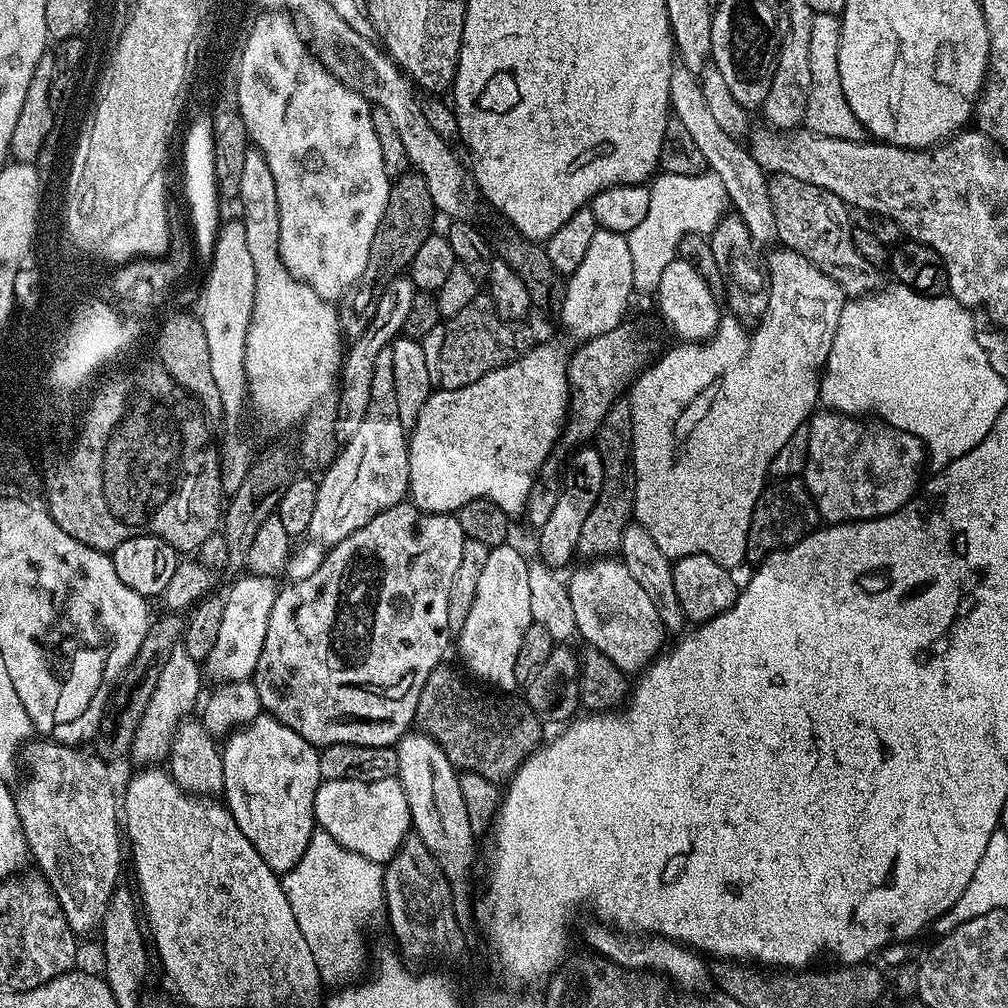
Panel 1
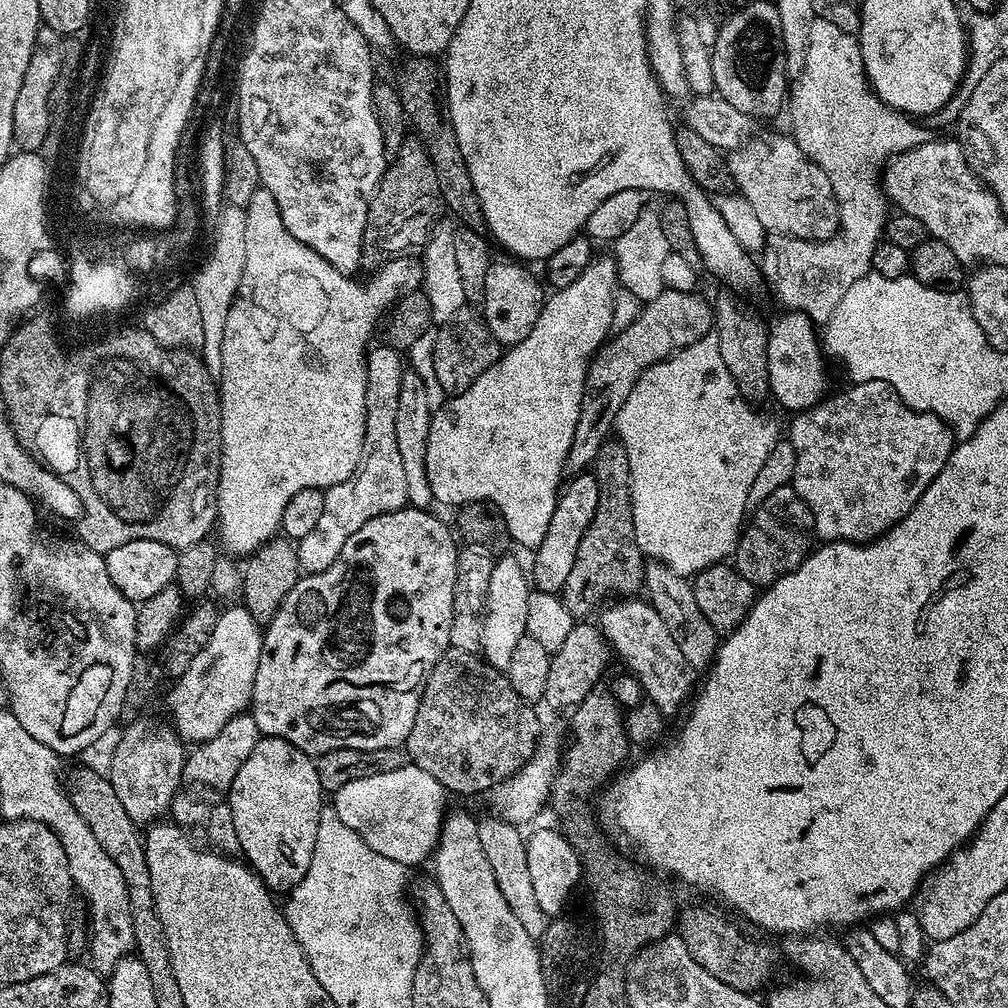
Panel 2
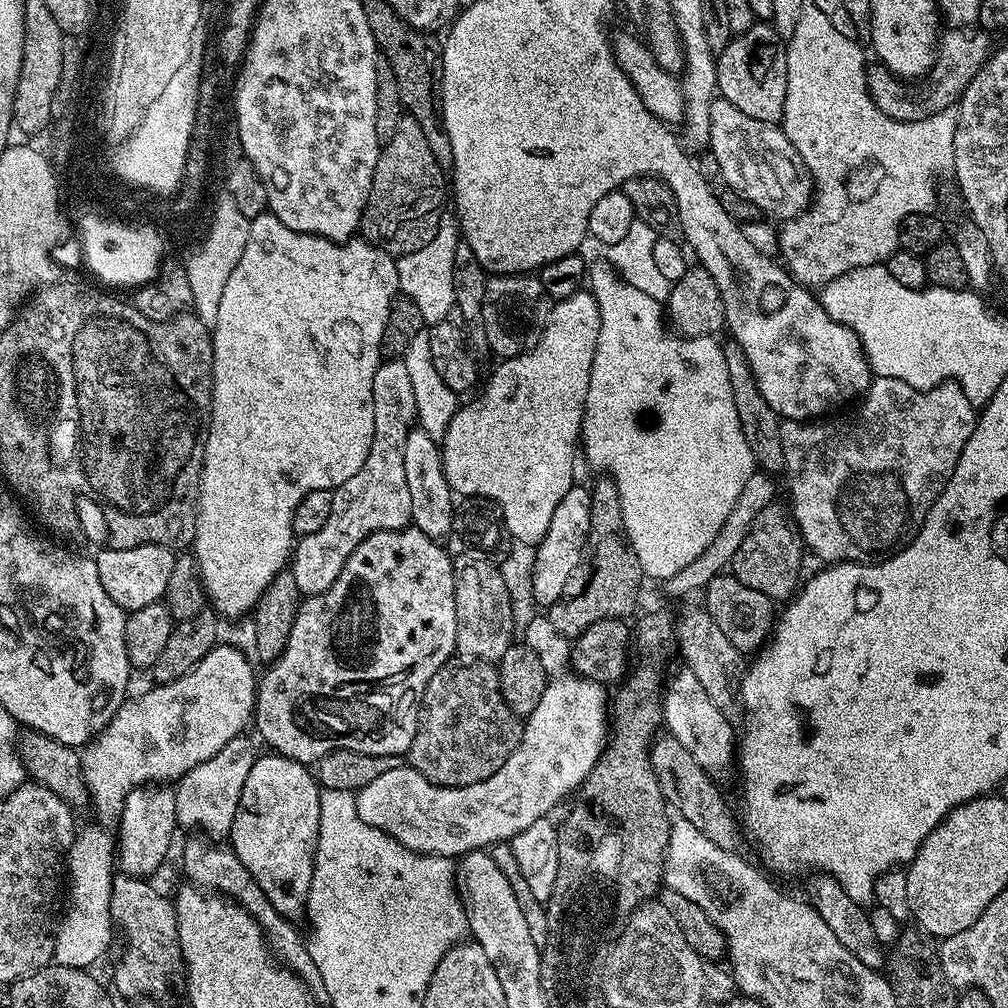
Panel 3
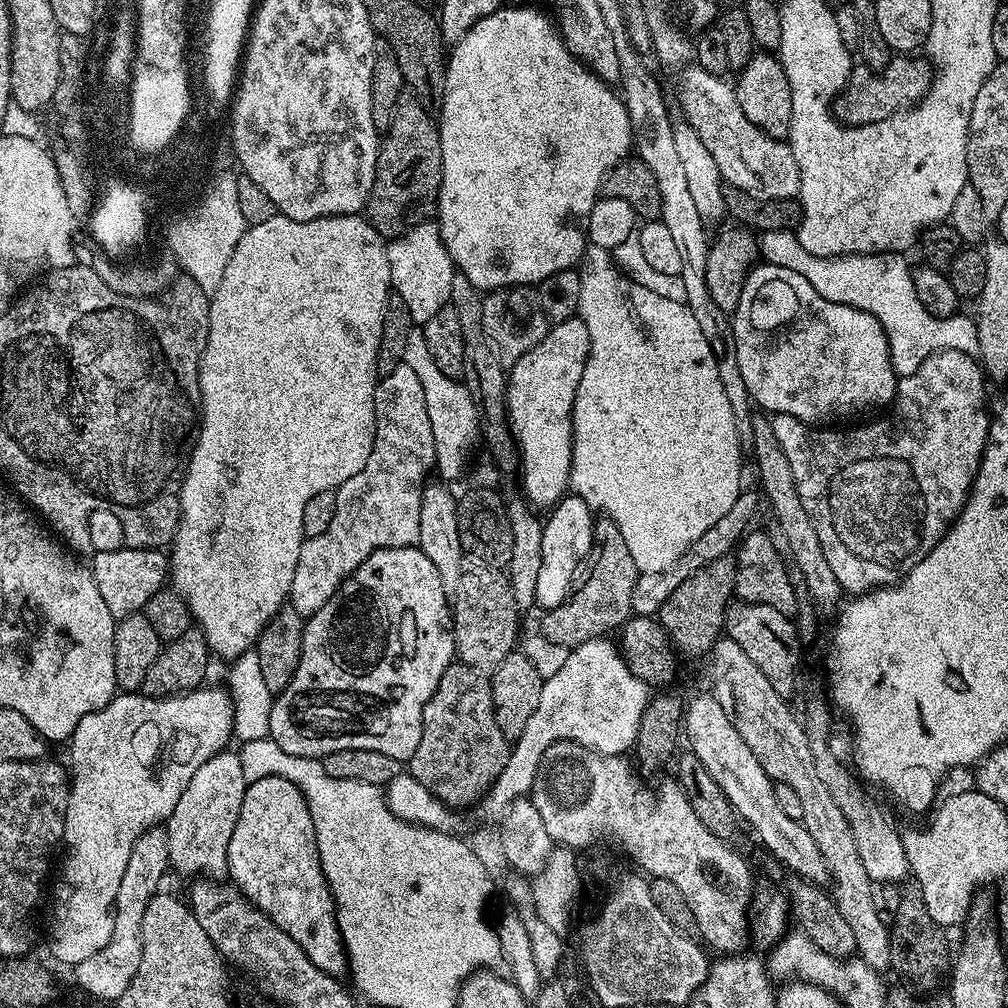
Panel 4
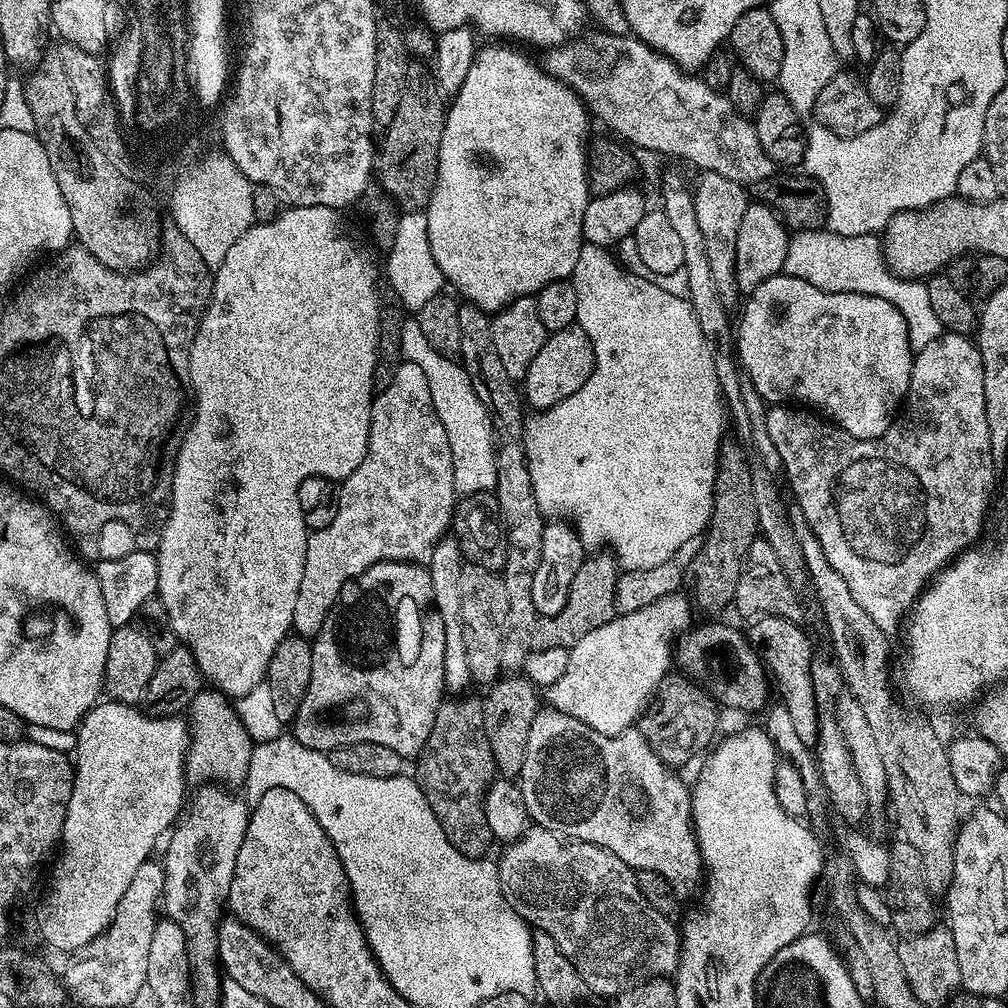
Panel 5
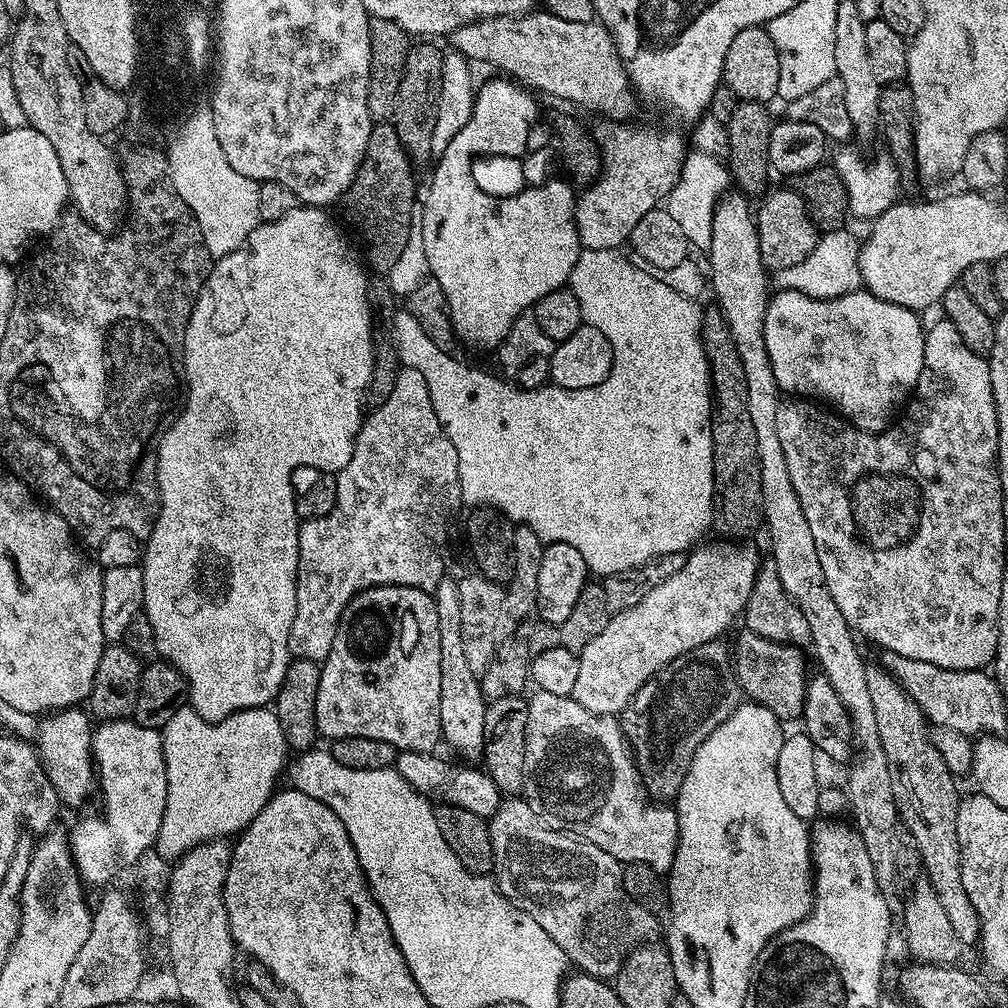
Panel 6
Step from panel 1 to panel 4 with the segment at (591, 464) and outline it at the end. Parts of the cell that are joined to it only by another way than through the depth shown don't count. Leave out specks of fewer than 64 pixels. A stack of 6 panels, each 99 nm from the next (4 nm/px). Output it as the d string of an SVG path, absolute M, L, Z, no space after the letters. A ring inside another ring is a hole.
M565 495L551 509L549 520L543 521L542 530L542 566L538 569L538 586L536 587L536 604L547 610L558 606L568 596L580 565L588 557L592 545L593 509L589 508L581 496Z

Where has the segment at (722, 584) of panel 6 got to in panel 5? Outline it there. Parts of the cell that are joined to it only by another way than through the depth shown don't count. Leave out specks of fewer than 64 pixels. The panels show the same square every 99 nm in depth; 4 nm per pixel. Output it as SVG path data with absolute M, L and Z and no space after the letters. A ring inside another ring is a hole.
M673 594L642 610L625 616L617 614L606 626L590 630L568 649L570 662L562 678L547 689L547 703L557 712L570 714L570 718L598 730L598 734L622 734L639 721L644 707L669 675L674 645L693 627L692 612L694 604L687 595Z

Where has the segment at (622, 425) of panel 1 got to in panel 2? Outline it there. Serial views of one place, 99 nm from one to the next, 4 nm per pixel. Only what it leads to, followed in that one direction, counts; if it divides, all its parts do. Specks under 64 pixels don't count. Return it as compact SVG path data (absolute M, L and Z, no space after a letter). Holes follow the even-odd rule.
M619 442L606 443L596 451L594 475L598 482L598 510L594 510L594 518L590 518L590 526L586 526L586 534L582 534L582 546L578 546L578 558L574 558L570 578L566 578L566 586L562 593L564 604L576 618L591 617L588 615L592 611L593 615L605 603L604 596L612 596L608 598L632 598L644 586L646 557L640 551L640 547L636 545L636 535L634 534L630 462L626 458L626 450Z

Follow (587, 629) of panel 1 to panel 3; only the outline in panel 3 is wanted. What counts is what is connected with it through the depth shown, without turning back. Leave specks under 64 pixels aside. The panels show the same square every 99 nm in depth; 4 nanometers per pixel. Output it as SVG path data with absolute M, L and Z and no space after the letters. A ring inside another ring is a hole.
M686 666L681 667L681 672L676 672L667 677L662 689L662 703L664 705L664 723L667 735L678 738L694 759L698 766L702 766L709 774L724 772L728 767L733 767L734 757L738 752L738 736L732 733L732 724L727 720L725 713L702 690L698 678Z

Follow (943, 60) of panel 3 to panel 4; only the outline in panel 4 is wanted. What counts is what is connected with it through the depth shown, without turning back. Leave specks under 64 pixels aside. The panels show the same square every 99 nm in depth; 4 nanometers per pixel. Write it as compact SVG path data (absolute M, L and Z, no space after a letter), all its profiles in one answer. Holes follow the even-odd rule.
M894 56L888 61L888 64L882 73L875 69L867 67L863 62L855 63L852 67L847 86L833 100L833 115L840 123L851 127L860 127L863 124L873 124L878 121L886 121L901 111L901 108L909 108L918 104L921 97L925 95L932 87L932 77L934 69L930 60L920 56Z

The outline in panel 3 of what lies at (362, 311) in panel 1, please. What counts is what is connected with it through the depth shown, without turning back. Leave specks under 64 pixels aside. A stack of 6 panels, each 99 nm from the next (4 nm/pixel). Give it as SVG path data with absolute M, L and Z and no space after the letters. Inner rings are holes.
M405 114L398 122L398 130L394 130L394 138L383 141L380 157L374 166L374 178L364 207L363 239L376 244L383 252L388 252L397 258L414 250L422 250L422 246L426 246L426 242L434 238L440 225L440 214L446 208L444 192L446 196L446 170L434 158L422 127L418 126L418 122L412 116Z

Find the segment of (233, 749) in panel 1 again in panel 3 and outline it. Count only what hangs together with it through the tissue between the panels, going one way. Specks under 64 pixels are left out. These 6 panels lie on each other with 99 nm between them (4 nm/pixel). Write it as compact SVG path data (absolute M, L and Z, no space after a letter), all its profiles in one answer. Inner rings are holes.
M279 754L257 755L242 787L241 802L230 833L230 847L238 854L242 866L250 870L254 882L262 886L262 894L270 898L270 906L288 920L296 922L305 915L308 885L312 883L312 861L316 855L320 829L320 793L315 775L297 760Z

